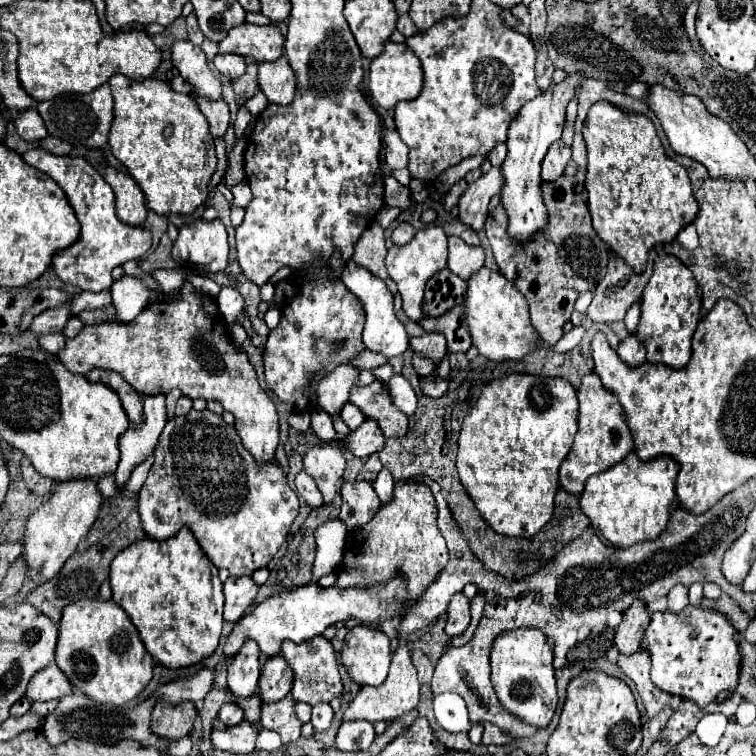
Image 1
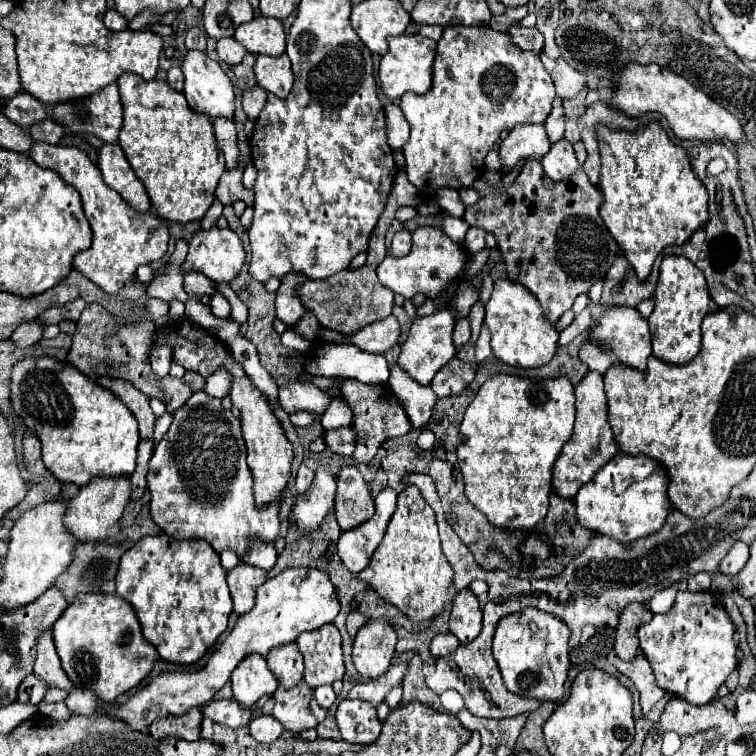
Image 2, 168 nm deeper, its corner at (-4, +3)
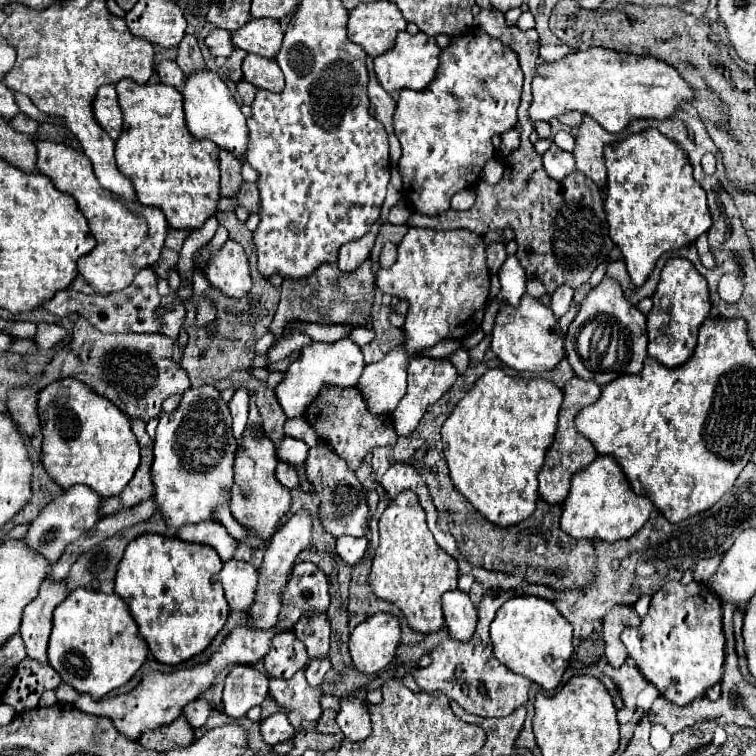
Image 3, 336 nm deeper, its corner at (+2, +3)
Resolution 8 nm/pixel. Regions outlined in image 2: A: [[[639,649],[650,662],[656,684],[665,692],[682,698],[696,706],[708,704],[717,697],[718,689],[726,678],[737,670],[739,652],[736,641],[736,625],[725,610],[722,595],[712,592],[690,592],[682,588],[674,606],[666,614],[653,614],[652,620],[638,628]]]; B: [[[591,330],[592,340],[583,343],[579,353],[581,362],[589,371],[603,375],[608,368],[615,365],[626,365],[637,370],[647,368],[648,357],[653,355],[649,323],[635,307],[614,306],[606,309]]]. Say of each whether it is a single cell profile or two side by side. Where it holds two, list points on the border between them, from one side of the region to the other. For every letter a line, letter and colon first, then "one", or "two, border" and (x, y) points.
A: one
B: one

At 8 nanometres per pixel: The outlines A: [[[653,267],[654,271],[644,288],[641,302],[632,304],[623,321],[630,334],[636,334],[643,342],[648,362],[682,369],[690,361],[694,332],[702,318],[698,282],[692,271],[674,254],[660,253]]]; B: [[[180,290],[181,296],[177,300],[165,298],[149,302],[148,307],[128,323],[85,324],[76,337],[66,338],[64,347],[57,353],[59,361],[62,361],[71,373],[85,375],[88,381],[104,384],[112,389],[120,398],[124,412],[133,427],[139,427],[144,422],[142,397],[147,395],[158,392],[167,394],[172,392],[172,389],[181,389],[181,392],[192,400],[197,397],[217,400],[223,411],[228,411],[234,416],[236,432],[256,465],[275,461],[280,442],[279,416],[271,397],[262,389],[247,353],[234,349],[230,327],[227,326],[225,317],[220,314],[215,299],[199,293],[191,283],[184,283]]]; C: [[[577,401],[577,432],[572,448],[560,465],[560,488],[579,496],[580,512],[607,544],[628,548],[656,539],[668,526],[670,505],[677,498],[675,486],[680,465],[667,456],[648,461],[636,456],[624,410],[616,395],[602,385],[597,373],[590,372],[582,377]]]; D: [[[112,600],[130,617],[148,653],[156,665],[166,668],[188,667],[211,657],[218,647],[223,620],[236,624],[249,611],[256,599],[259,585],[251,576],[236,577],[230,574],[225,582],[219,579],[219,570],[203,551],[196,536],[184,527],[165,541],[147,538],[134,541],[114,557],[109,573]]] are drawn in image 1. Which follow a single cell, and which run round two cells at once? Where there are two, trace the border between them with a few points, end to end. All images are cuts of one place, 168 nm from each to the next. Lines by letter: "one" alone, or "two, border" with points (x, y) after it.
A: two, border (641, 302), (640, 316), (635, 333)
B: two, border (84, 374), (92, 368), (107, 368), (117, 372), (141, 397)
C: two, border (633, 452), (628, 452), (608, 468), (593, 474), (585, 482), (579, 496)
D: two, border (223, 582), (224, 601), (223, 619)

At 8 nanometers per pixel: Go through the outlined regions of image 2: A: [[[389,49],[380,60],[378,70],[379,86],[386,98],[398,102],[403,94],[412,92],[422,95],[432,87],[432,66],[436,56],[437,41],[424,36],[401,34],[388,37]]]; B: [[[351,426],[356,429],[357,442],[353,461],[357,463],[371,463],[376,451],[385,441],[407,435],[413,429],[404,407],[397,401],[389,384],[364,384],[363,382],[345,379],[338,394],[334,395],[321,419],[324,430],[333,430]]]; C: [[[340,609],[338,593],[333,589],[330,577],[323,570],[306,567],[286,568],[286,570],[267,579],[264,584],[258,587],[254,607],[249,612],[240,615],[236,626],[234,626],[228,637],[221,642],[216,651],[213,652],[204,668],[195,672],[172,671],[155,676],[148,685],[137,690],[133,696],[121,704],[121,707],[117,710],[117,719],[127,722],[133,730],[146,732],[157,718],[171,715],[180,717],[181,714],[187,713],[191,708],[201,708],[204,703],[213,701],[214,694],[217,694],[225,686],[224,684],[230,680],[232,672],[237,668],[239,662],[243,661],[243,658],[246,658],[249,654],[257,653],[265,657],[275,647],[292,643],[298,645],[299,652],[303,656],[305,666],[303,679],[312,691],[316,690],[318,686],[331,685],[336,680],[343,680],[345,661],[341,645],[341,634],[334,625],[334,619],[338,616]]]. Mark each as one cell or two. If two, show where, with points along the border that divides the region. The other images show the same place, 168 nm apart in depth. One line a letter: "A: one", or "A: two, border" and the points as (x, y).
A: one
B: two, border (339, 392), (351, 409), (352, 426)
C: two, border (333, 623), (329, 622), (315, 629), (304, 631), (295, 642)

